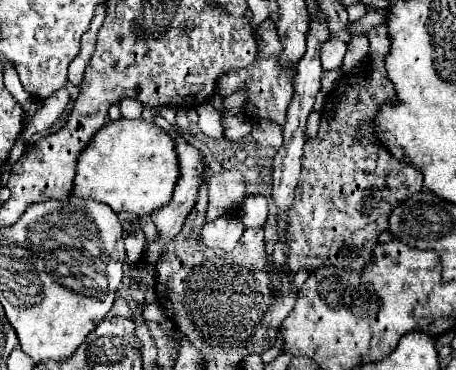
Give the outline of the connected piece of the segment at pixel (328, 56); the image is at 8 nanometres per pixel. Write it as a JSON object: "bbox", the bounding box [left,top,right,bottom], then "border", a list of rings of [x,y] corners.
{"bbox":[320,37,346,71],"border":[[[330,37],[326,43],[322,43],[320,59],[322,59],[322,69],[332,71],[342,65],[342,57],[346,53],[346,43],[338,37]]]}

